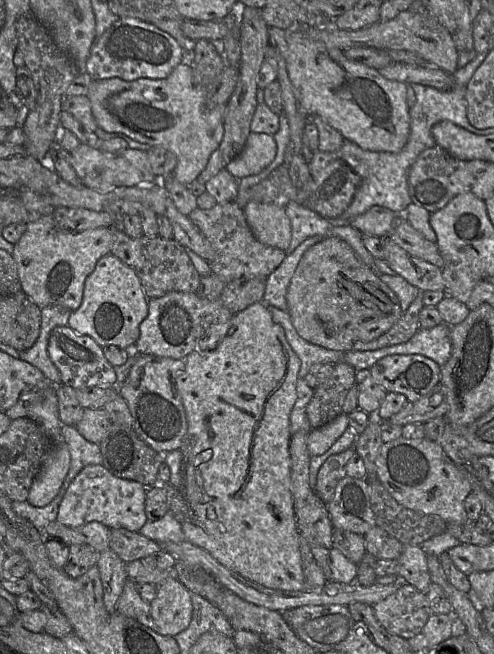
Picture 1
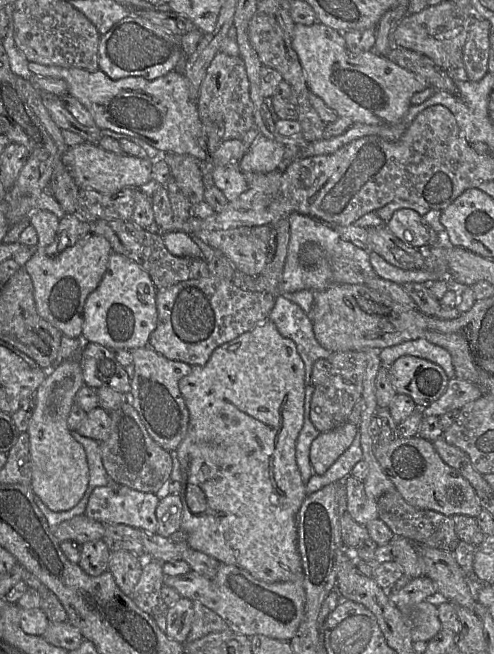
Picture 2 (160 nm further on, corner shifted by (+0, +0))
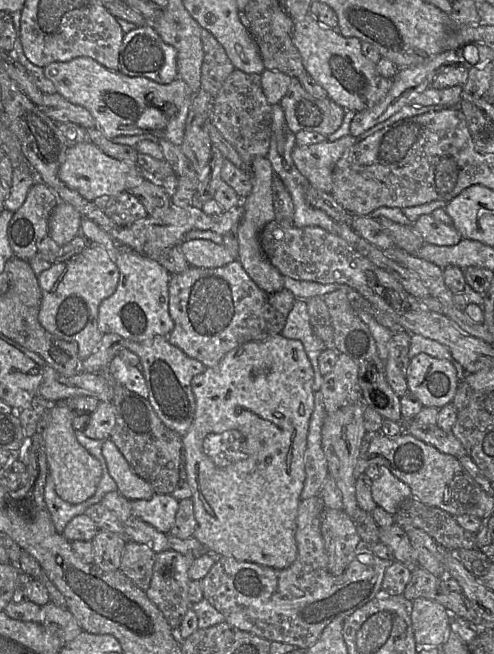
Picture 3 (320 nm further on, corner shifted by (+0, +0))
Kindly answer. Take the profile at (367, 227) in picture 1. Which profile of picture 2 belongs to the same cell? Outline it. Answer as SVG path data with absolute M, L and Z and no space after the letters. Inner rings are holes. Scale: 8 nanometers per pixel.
M410 209L395 211L385 227L405 244L418 250L445 241L417 212Z

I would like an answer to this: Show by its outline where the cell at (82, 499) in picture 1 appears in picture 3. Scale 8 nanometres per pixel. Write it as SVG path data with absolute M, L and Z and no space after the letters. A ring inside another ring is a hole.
M154 494L148 500L130 501L132 513L161 533L169 534L175 523L179 501L171 494Z

